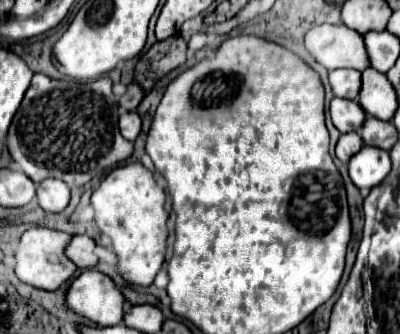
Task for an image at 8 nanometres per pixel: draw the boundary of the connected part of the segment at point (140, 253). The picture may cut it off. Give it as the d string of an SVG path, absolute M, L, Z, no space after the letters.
M141 162L115 168L93 192L91 204L95 208L95 222L99 230L111 238L113 250L119 256L117 268L121 276L133 284L149 286L165 262L169 236L165 192L155 182L151 170L147 170Z

